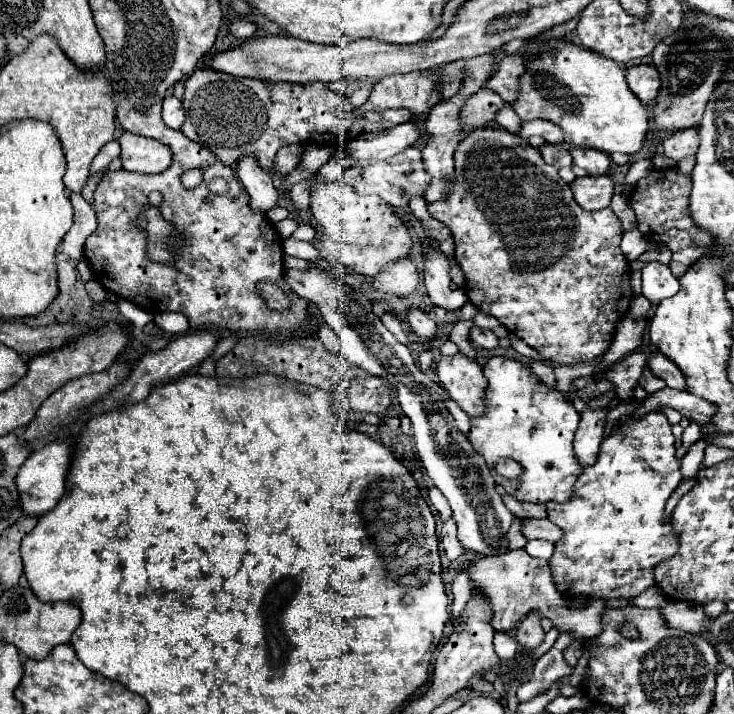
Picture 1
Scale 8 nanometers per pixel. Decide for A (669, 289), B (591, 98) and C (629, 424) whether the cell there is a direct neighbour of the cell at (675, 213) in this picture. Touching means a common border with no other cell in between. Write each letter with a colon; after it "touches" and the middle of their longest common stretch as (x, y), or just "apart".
A: touches (671, 271)
B: apart
C: apart

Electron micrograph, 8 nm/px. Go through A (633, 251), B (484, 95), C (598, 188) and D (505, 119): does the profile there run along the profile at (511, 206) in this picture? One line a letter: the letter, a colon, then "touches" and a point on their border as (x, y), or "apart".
A: touches (621, 250)
B: touches (479, 128)
C: touches (580, 206)
D: touches (506, 130)

